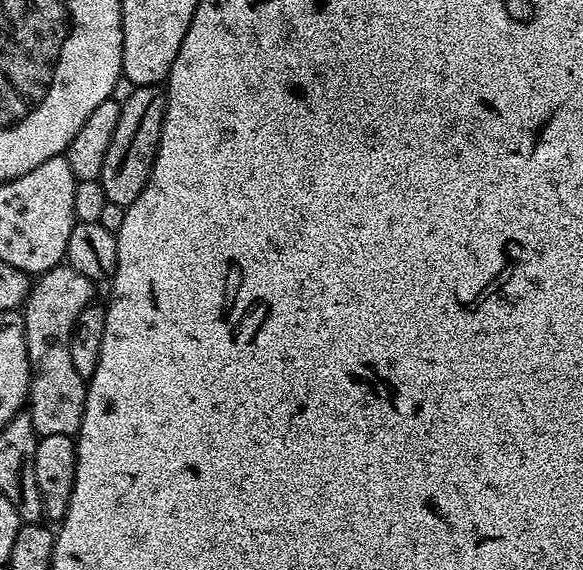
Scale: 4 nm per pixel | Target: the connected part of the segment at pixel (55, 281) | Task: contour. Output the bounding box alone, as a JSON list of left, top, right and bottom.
[22,266,94,437]

